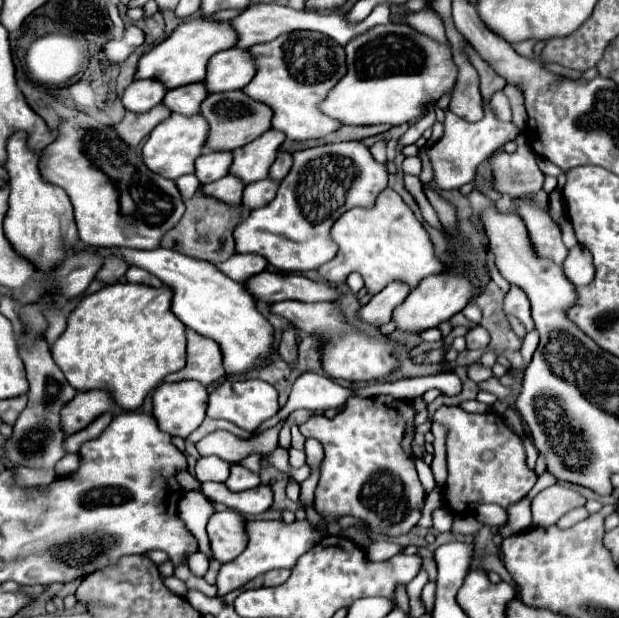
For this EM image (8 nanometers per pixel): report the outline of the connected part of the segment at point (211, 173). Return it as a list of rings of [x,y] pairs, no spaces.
[[[209,152],[195,160],[195,176],[201,184],[215,182],[223,178],[231,164],[231,152]]]

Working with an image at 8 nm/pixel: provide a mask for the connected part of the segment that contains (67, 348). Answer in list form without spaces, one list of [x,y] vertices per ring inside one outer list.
[[[117,282],[79,300],[77,308],[69,314],[65,332],[55,340],[51,354],[75,390],[101,388],[111,394],[121,410],[137,410],[145,396],[155,390],[167,374],[185,366],[185,326],[171,314],[171,290],[167,286],[149,288]]]

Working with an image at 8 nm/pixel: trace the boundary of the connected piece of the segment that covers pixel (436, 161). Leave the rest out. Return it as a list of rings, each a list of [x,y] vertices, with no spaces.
[[[485,108],[485,118],[479,122],[467,122],[467,120],[455,116],[451,110],[445,110],[445,122],[443,124],[445,124],[443,138],[435,146],[429,148],[429,158],[431,158],[433,172],[435,172],[433,180],[439,189],[443,190],[453,190],[461,187],[463,183],[469,183],[475,176],[475,168],[489,154],[493,154],[507,140],[515,140],[519,134],[519,130],[513,126],[513,122],[499,122],[491,114],[489,108]]]

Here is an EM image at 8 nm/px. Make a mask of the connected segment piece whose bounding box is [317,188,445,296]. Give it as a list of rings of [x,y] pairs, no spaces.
[[[385,188],[379,194],[373,210],[355,208],[345,212],[333,224],[331,238],[339,244],[337,256],[317,268],[317,274],[331,286],[339,286],[351,272],[359,272],[365,280],[367,294],[375,296],[393,280],[415,288],[425,276],[437,276],[445,270],[445,264],[435,256],[427,230],[413,216],[411,208],[401,200],[401,196],[391,188]]]

